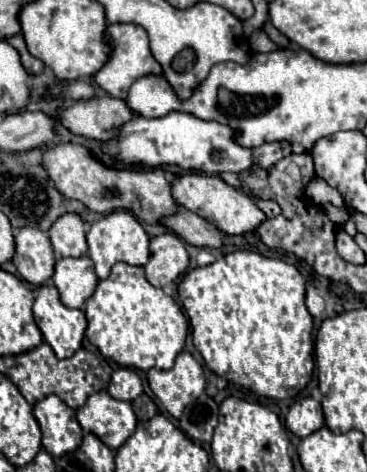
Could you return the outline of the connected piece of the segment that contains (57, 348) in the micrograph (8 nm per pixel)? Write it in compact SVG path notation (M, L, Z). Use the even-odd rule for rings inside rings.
M43 285L33 305L35 323L57 359L71 357L83 343L87 319L81 309L65 307L55 285Z

